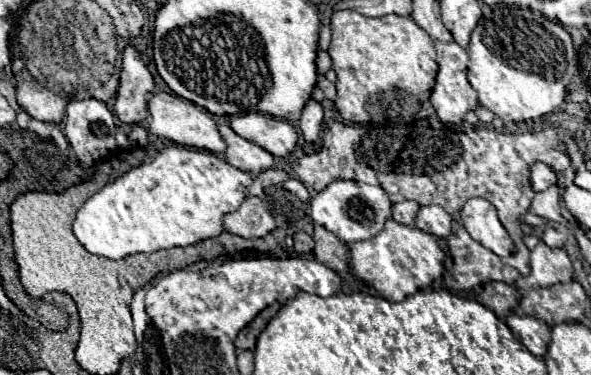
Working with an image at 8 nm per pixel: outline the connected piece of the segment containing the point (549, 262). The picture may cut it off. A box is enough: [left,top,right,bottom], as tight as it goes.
[515,242,575,292]

